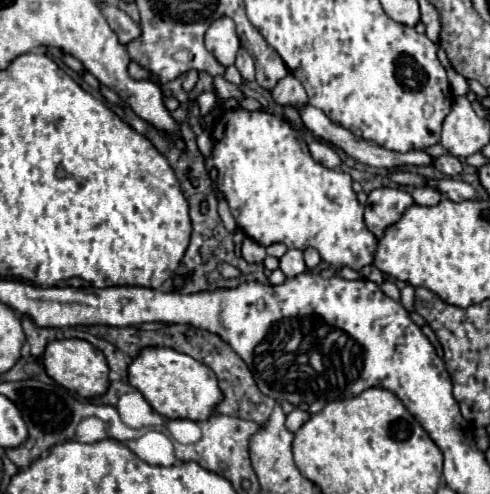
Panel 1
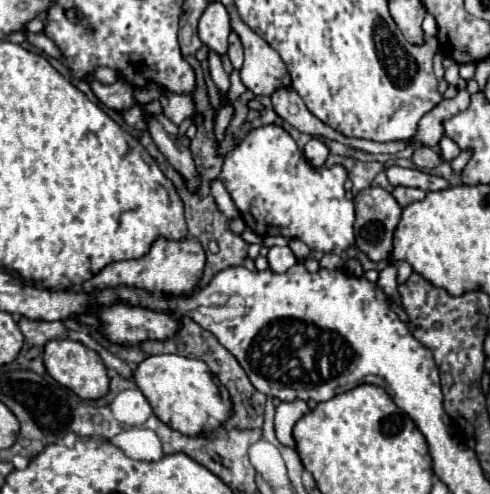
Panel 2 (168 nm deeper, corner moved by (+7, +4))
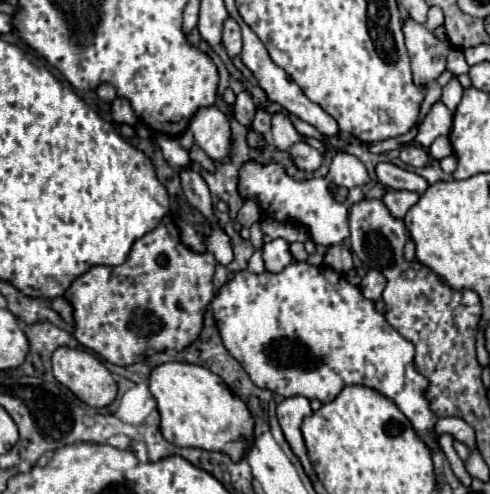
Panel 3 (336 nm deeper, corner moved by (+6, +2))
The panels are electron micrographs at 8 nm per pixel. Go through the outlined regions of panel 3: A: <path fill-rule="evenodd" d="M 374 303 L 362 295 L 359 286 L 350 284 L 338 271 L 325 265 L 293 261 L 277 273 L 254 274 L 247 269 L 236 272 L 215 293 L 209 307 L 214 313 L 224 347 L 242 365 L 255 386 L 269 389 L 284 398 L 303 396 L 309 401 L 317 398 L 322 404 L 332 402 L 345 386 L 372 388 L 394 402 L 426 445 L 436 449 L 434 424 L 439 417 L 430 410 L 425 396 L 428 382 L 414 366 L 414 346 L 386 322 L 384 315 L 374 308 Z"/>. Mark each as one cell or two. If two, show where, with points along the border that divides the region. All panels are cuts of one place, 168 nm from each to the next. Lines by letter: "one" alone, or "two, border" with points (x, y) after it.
A: one

